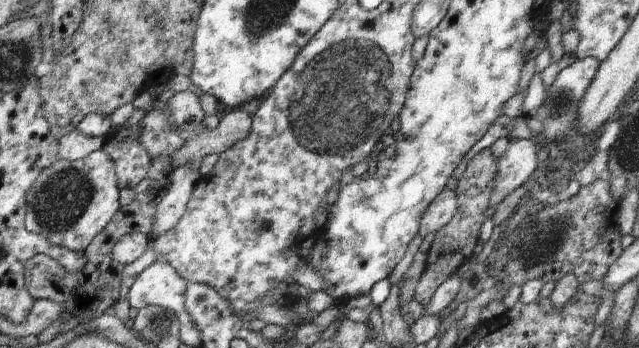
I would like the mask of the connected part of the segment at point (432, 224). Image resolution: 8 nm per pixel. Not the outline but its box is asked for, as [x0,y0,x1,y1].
[419,189,458,237]

